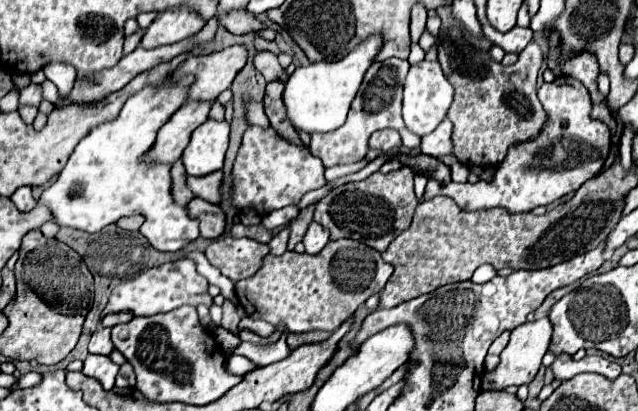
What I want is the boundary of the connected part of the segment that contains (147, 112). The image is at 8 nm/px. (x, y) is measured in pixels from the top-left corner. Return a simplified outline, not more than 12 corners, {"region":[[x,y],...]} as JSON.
{"region":[[189,75],[125,101],[37,201],[97,233],[143,213],[159,251],[199,237],[169,165],[139,161]]}

